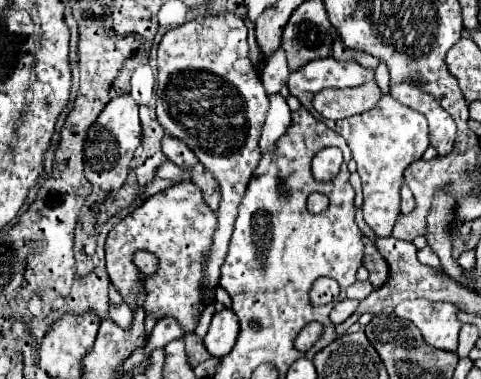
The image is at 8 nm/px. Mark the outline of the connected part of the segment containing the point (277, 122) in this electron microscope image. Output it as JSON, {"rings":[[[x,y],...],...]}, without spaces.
{"rings":[[[280,93],[270,95],[270,109],[268,109],[264,129],[262,129],[262,139],[260,139],[260,147],[264,153],[272,151],[274,141],[278,141],[286,133],[290,123],[292,119],[290,119],[290,107],[286,99]]]}

